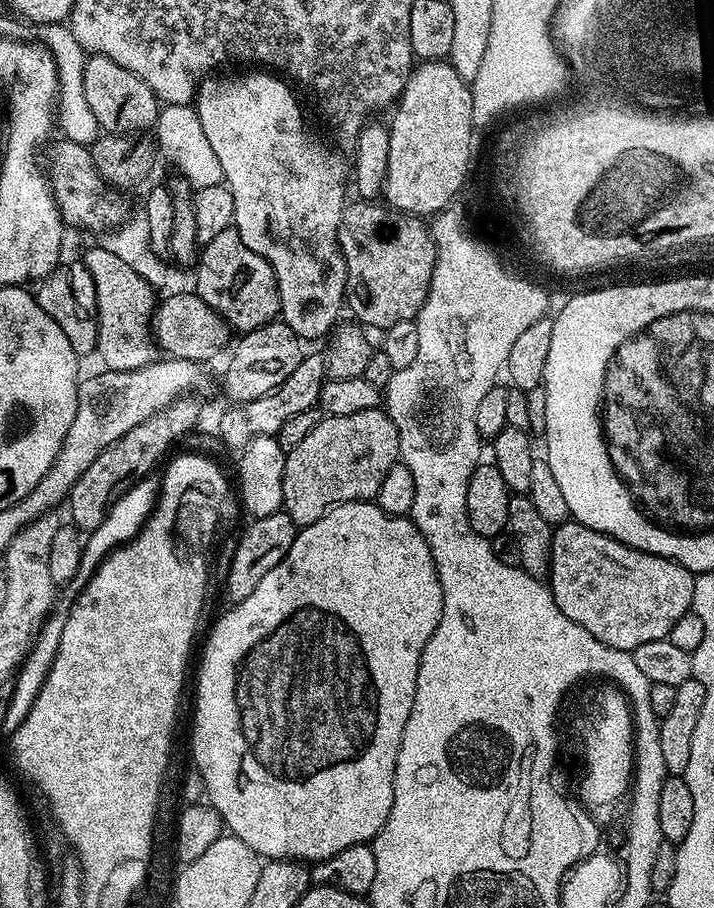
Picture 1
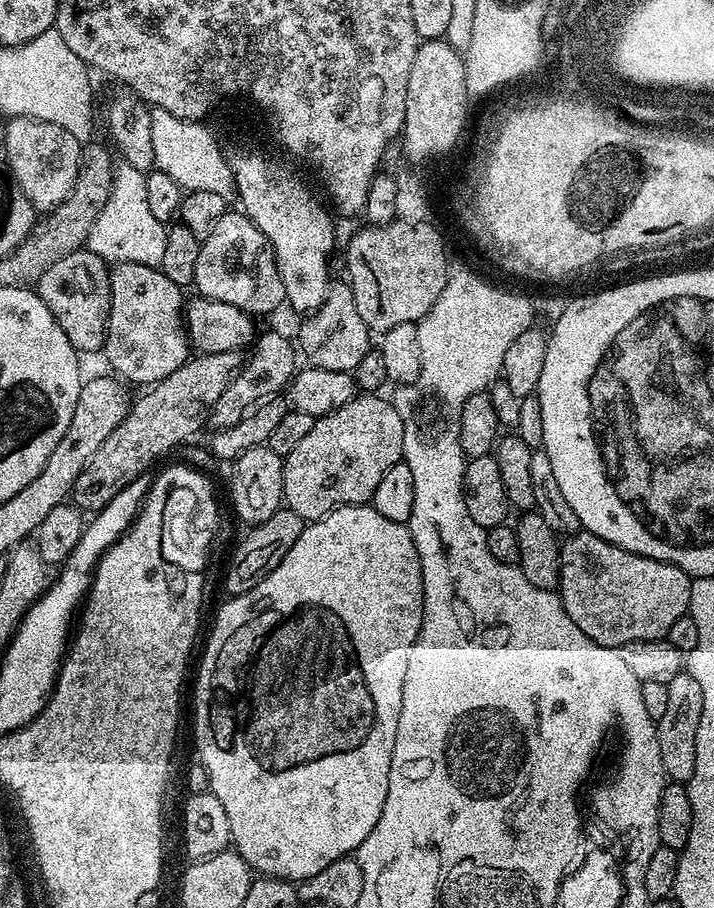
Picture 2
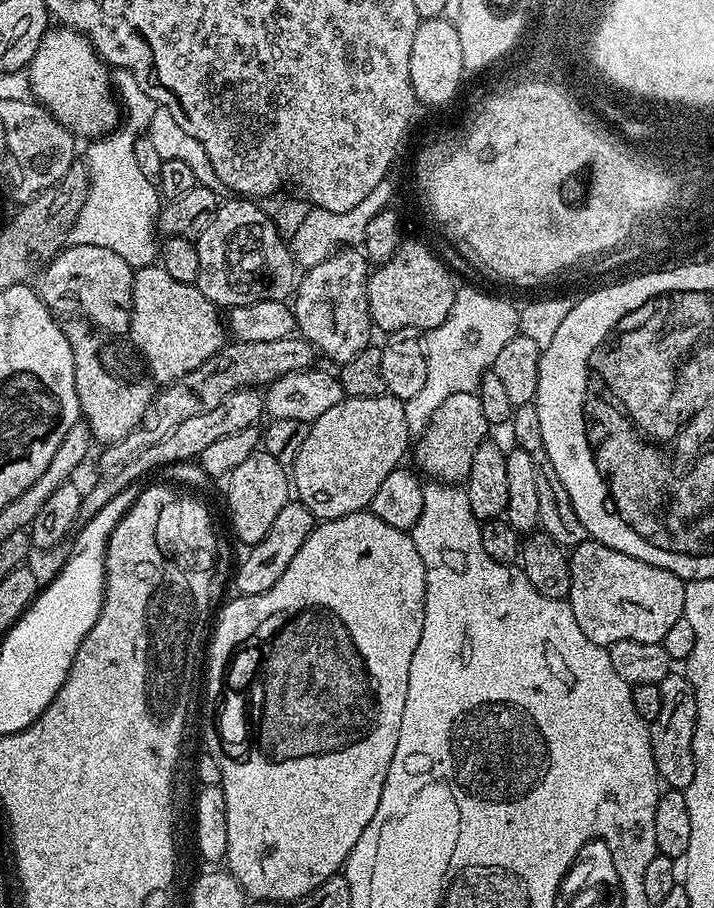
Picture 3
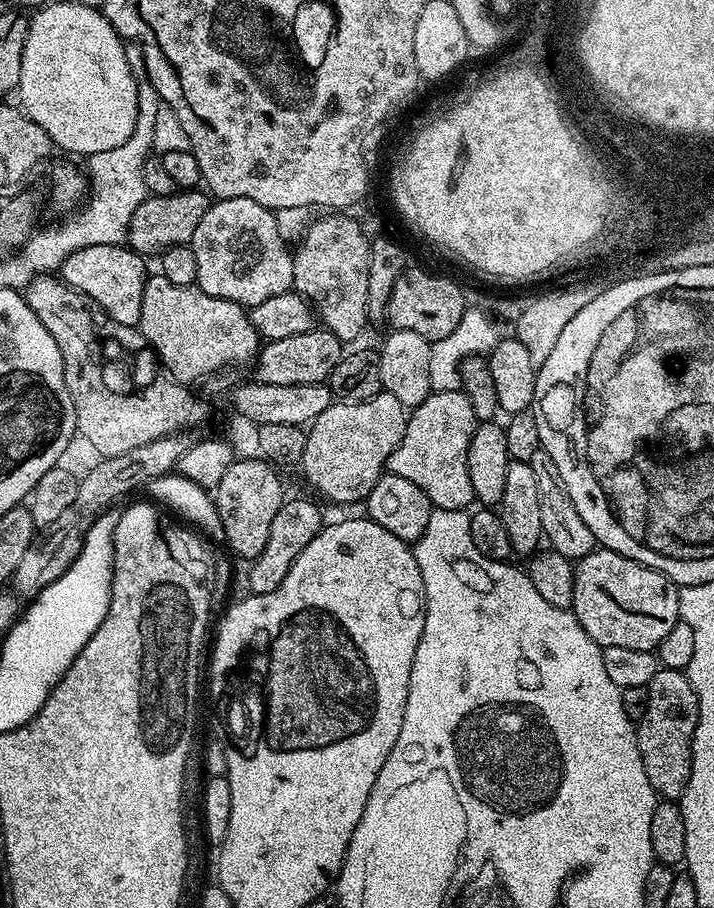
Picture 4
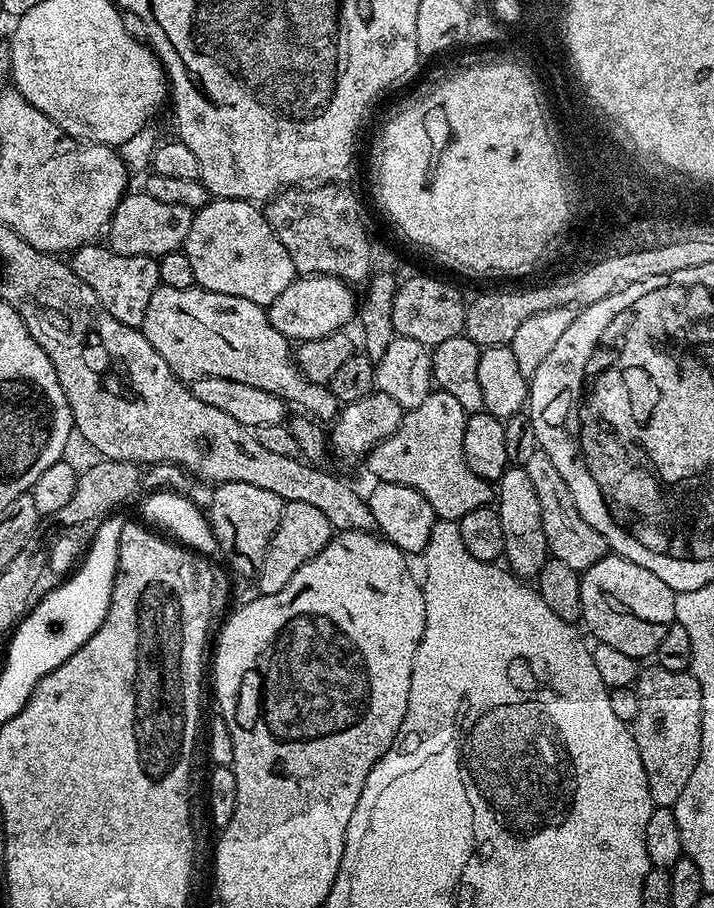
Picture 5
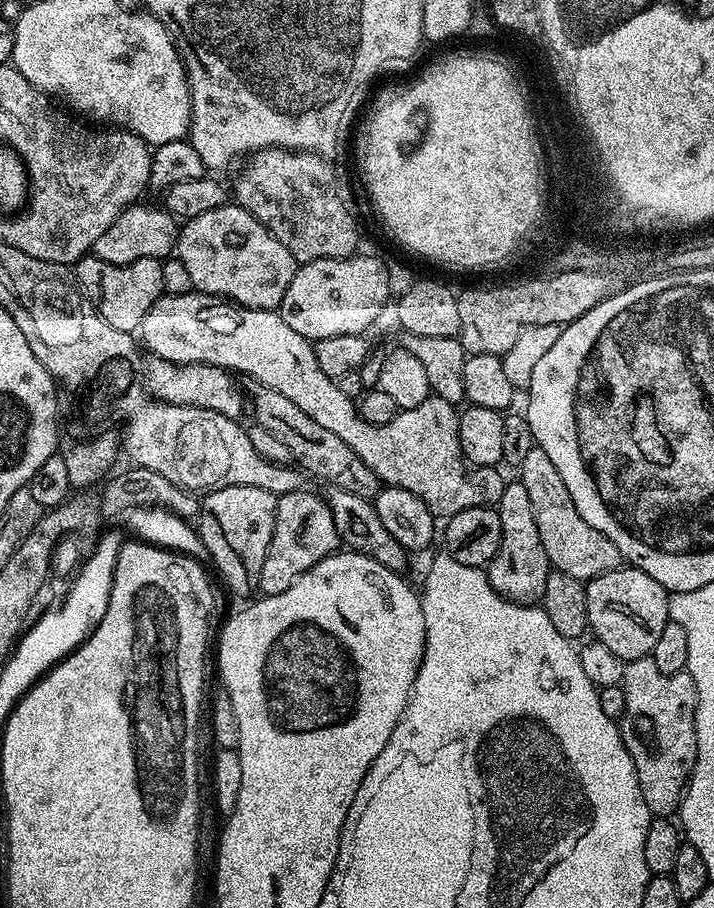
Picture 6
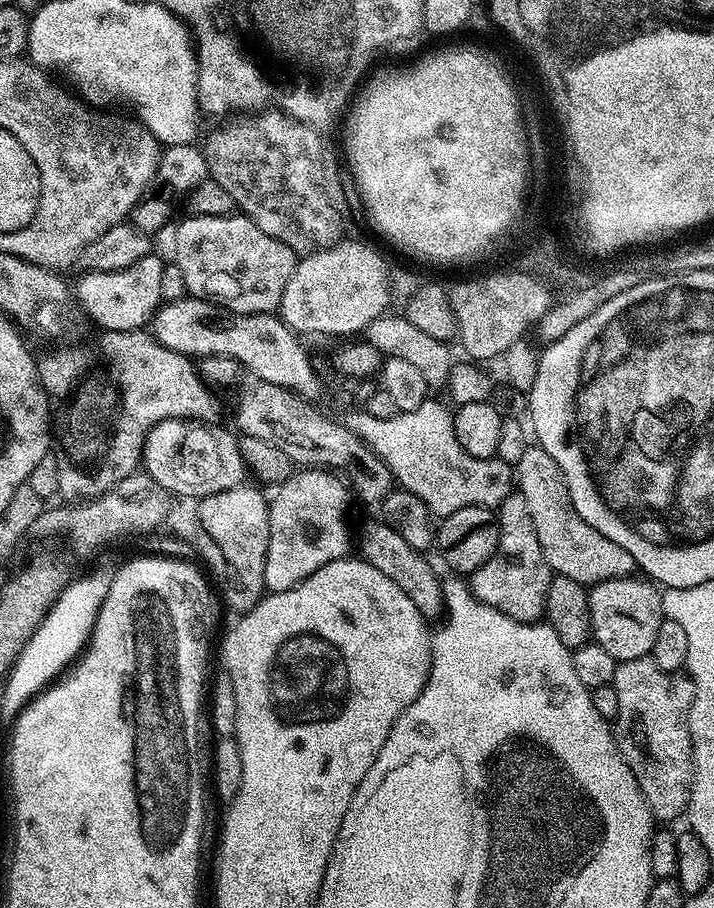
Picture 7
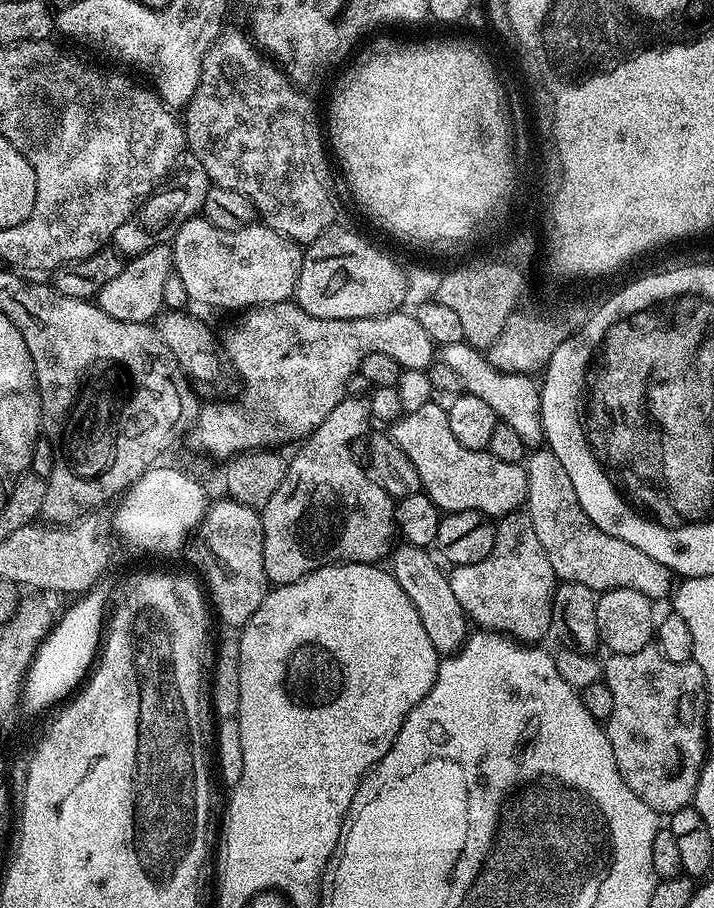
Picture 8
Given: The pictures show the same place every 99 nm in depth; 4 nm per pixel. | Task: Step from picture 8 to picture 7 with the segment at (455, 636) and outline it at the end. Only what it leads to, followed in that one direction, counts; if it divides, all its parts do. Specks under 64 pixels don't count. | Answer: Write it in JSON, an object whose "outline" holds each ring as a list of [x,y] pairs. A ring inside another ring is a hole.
{"outline":[[[383,522],[366,525],[364,537],[360,540],[359,555],[378,570],[382,570],[382,574],[386,574],[386,578],[398,582],[398,587],[401,590],[406,590],[410,602],[414,602],[414,606],[418,606],[418,610],[424,615],[425,620],[436,622],[445,615],[444,584],[442,580],[436,577],[431,562],[427,560],[429,557],[423,552],[414,550],[414,546],[407,544],[398,535],[398,530],[394,530]]]}

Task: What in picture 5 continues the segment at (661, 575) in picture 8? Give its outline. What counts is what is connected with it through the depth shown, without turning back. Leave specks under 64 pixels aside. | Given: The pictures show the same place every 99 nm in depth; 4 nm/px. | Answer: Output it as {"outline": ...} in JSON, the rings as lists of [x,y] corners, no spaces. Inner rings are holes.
{"outline":[[[536,447],[530,460],[522,465],[526,474],[530,474],[530,483],[538,494],[538,506],[542,506],[542,530],[546,530],[546,542],[551,559],[558,562],[566,562],[578,573],[584,573],[594,562],[598,562],[604,556],[609,555],[610,549],[606,538],[578,514],[578,506],[574,502],[574,494],[570,494],[570,486],[566,486],[562,474],[554,467],[550,454],[546,454]]]}

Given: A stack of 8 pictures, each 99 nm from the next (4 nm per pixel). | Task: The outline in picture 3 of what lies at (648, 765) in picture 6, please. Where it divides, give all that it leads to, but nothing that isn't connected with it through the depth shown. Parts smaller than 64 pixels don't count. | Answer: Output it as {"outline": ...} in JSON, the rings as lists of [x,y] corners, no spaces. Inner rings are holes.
{"outline":[[[679,671],[669,672],[666,678],[662,678],[660,693],[662,694],[662,710],[658,710],[658,718],[650,722],[650,746],[654,750],[654,766],[658,770],[661,781],[669,789],[683,790],[694,782],[694,726],[696,725],[696,695],[694,686],[688,681],[687,675],[678,674]]]}

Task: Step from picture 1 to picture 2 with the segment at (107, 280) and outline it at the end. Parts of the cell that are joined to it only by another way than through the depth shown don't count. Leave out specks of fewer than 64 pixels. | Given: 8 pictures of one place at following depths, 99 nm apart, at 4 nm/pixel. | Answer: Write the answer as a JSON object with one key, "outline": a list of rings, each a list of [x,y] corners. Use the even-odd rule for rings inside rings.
{"outline":[[[126,262],[111,269],[110,314],[102,356],[108,359],[111,371],[121,381],[151,386],[174,374],[178,366],[190,359],[190,341],[184,323],[186,296],[180,292],[183,292],[181,285],[170,282],[159,268]]]}

